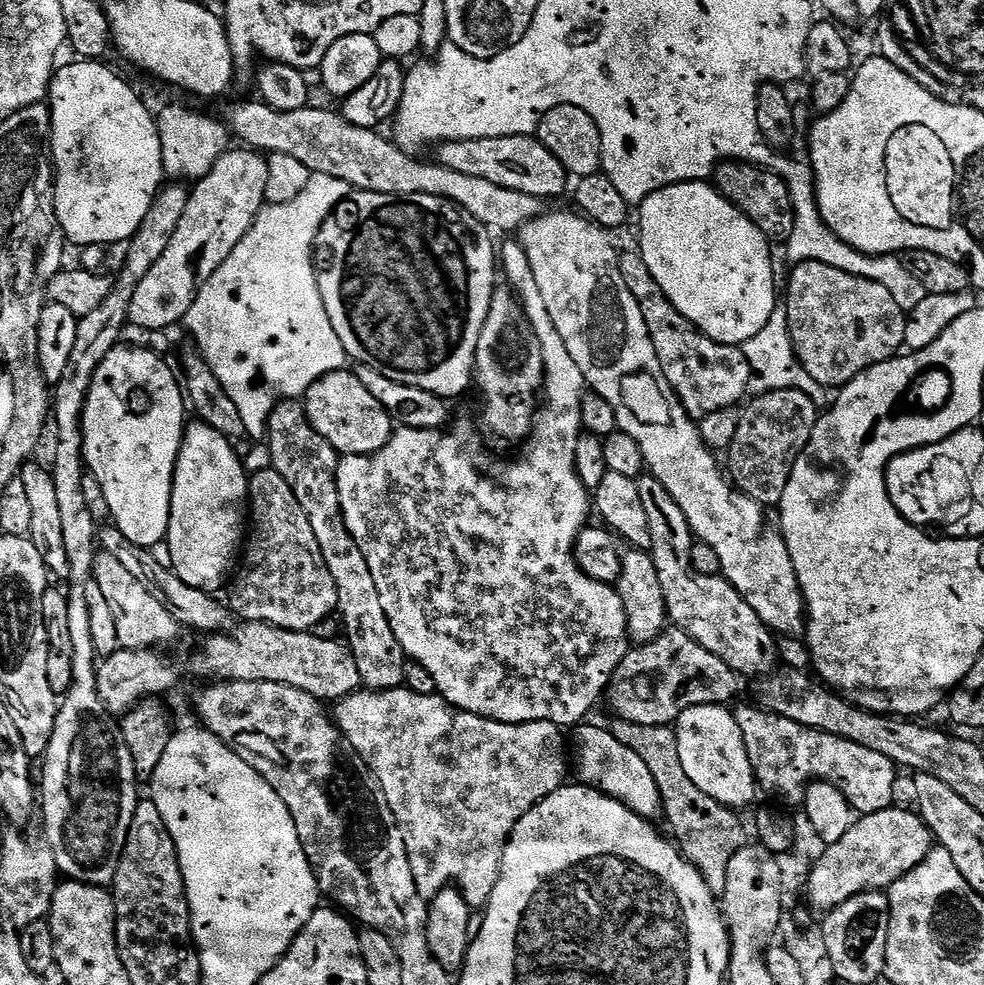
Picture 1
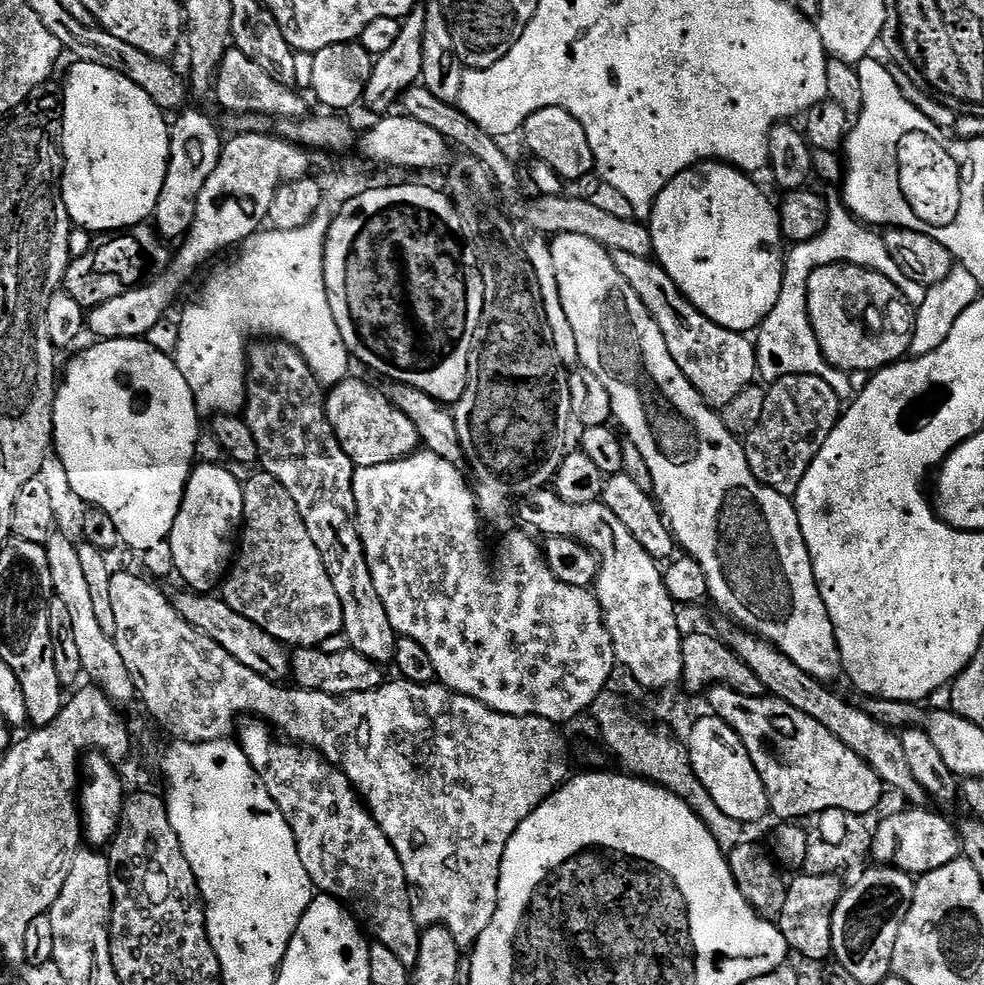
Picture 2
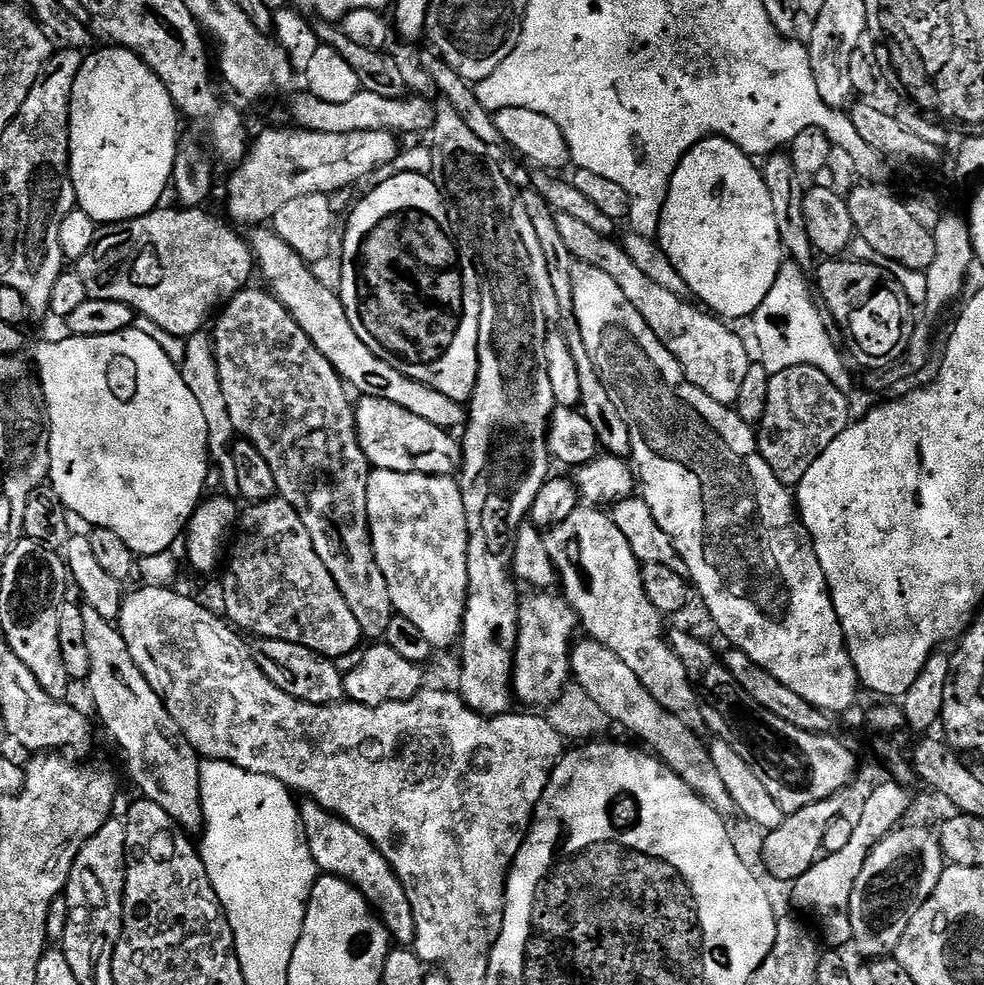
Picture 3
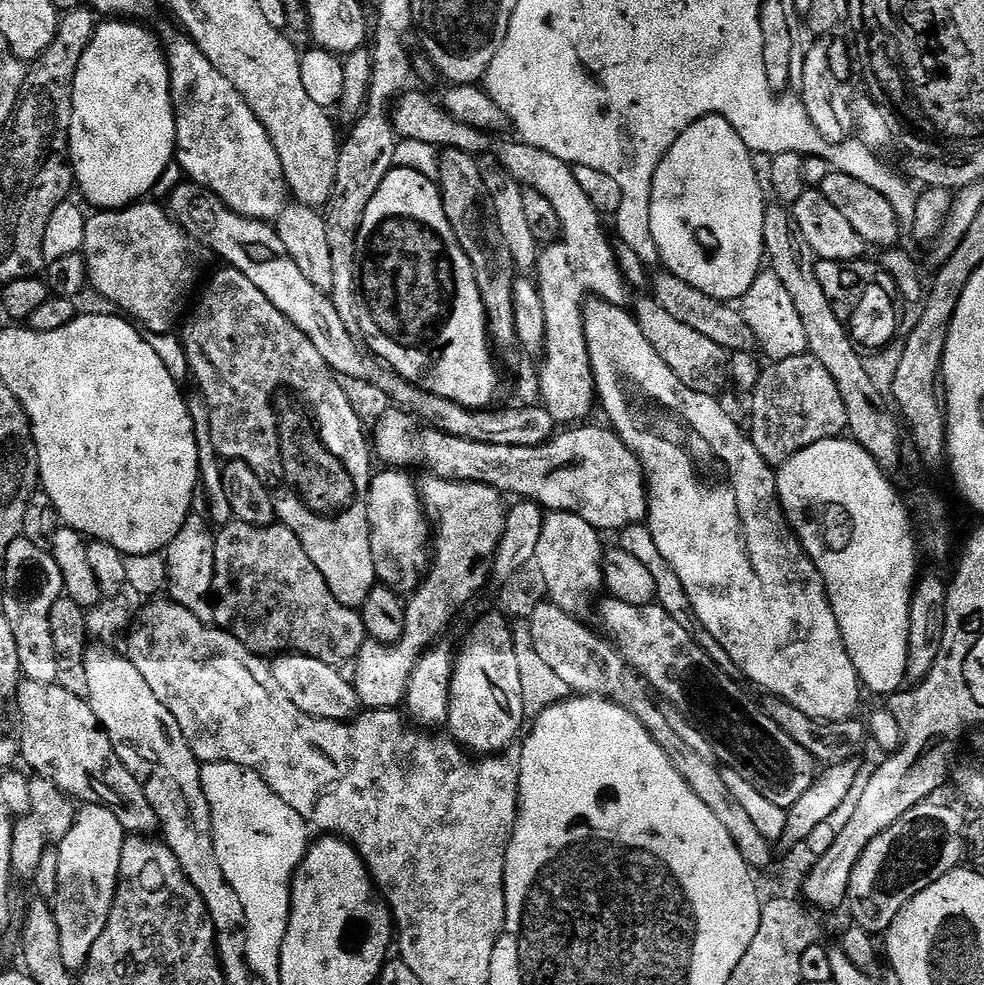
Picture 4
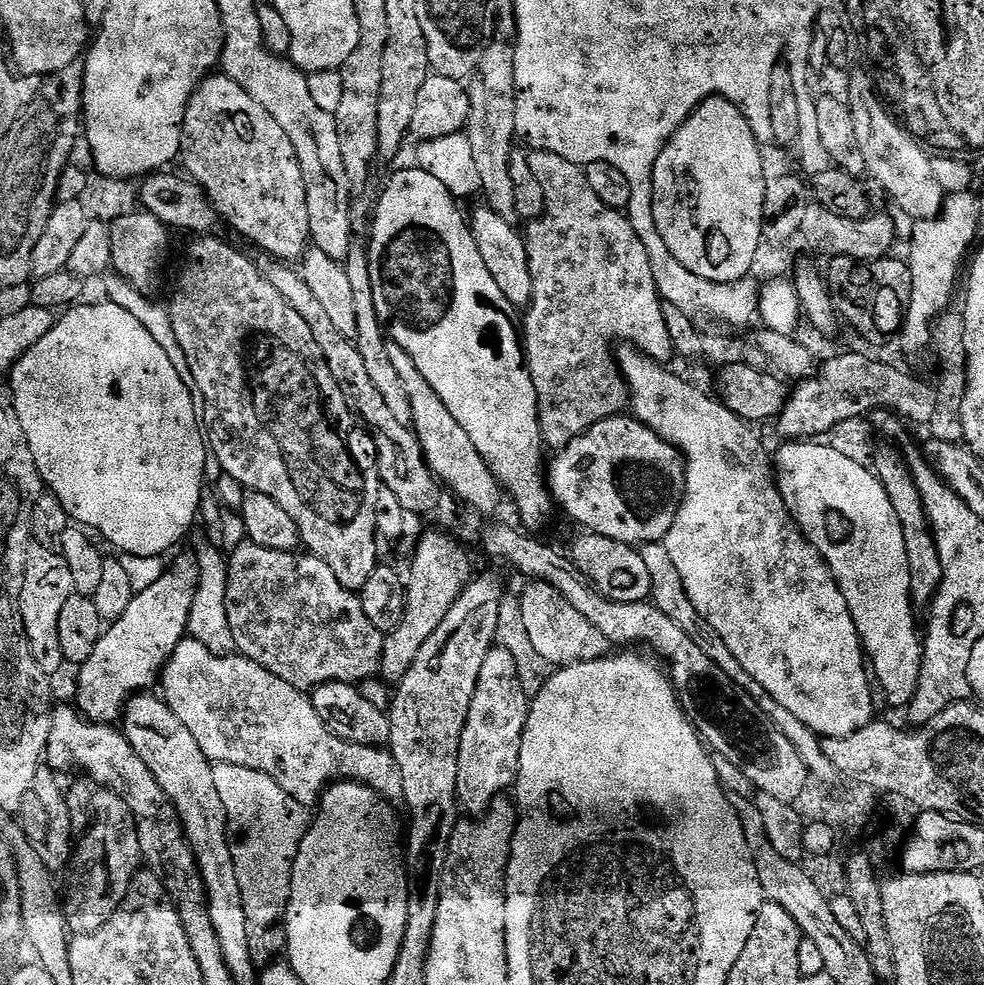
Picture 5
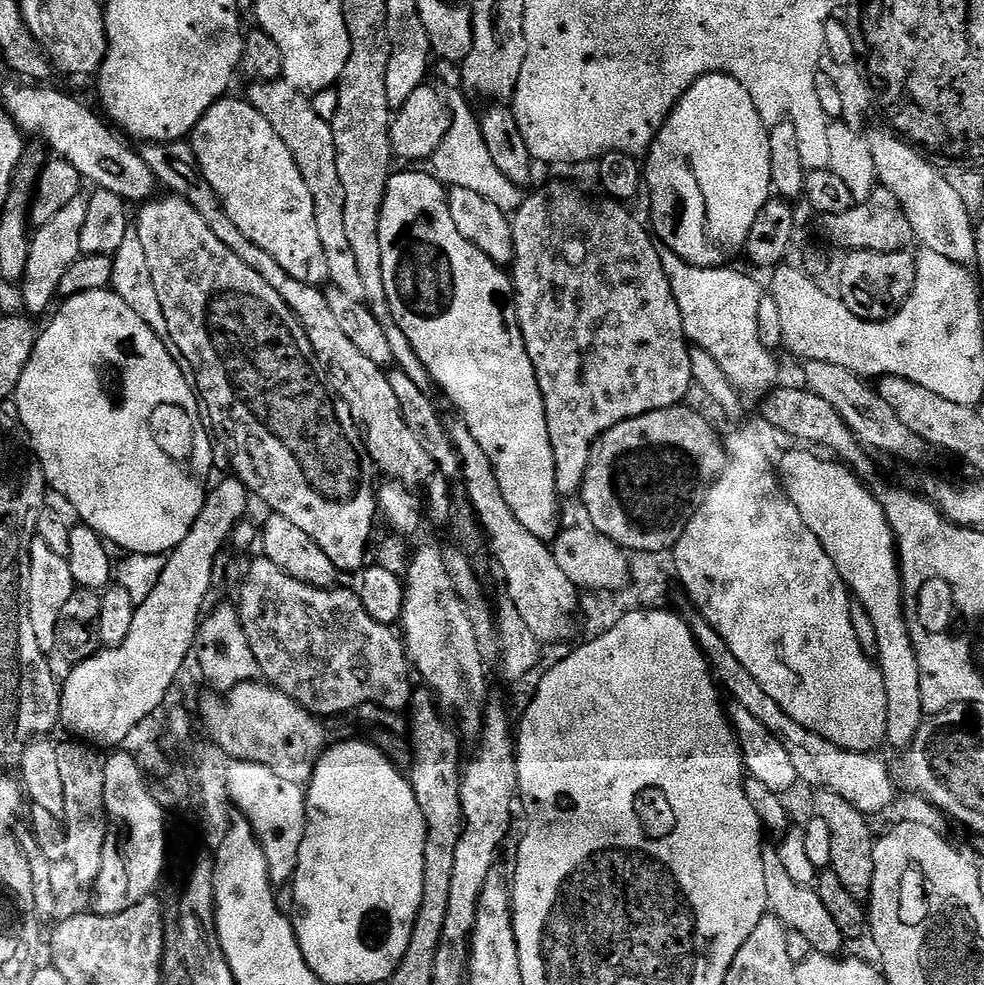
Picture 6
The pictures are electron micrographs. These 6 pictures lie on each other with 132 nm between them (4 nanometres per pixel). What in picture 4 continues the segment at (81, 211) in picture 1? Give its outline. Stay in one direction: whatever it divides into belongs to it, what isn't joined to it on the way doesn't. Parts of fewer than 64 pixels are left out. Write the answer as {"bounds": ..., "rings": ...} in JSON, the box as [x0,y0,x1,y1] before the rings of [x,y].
{"bounds":[70,18,178,210],"rings":[[[112,18],[101,23],[97,27],[96,33],[92,36],[90,46],[86,54],[82,56],[79,72],[74,82],[74,118],[72,119],[72,143],[70,145],[70,155],[74,165],[74,180],[78,185],[78,192],[81,192],[96,210],[119,210],[127,208],[137,202],[143,201],[144,196],[160,179],[164,176],[164,171],[168,168],[168,163],[173,163],[178,152],[176,143],[176,105],[172,102],[172,70],[168,66],[168,58],[165,49],[160,48],[156,41],[156,36],[148,28],[143,28],[143,23],[129,22],[124,18]]]}

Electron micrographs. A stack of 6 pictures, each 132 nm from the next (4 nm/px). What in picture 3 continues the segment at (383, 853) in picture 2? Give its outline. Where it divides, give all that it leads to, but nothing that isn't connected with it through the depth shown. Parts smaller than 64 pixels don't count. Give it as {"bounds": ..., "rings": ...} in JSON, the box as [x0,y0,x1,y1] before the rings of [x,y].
{"bounds":[299,802,415,946],"rings":[[[304,802],[299,805],[300,826],[307,839],[308,849],[321,873],[342,878],[363,894],[364,899],[378,913],[380,921],[388,929],[389,937],[397,945],[408,946],[415,939],[413,914],[404,894],[404,888],[396,872],[388,865],[380,851],[369,842],[366,834],[354,830],[339,816],[319,808],[317,804]]]}

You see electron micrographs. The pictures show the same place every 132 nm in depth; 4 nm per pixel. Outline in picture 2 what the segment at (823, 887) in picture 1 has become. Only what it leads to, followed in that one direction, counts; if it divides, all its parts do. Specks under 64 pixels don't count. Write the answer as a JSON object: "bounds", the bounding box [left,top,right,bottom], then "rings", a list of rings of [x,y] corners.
{"bounds":[872,807,961,878],"rings":[[[909,807],[909,812],[896,812],[876,828],[872,836],[872,856],[877,865],[900,868],[919,878],[930,870],[938,870],[961,859],[960,833],[957,825],[944,816],[928,812],[927,807]]]}

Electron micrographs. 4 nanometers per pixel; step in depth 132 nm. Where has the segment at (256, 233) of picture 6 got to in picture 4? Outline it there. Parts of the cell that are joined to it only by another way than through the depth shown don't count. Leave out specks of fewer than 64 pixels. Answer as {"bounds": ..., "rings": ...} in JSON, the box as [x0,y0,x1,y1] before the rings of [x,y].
{"bounds":[166,38,290,222],"rings":[[[183,38],[184,40],[176,40],[172,45],[167,45],[166,55],[168,58],[168,66],[172,70],[172,102],[176,105],[176,143],[178,145],[178,164],[188,171],[187,179],[191,183],[208,188],[218,198],[222,198],[222,202],[230,210],[234,210],[238,214],[242,214],[251,220],[262,220],[265,222],[279,221],[280,215],[284,209],[290,204],[290,189],[288,180],[284,176],[284,163],[276,149],[276,143],[272,140],[272,135],[268,133],[266,126],[256,117],[254,110],[249,106],[248,99],[245,98],[237,88],[232,85],[230,78],[226,78],[226,74],[222,74],[213,64],[208,61],[206,54],[202,54],[202,50],[197,46],[195,40],[191,38]]]}

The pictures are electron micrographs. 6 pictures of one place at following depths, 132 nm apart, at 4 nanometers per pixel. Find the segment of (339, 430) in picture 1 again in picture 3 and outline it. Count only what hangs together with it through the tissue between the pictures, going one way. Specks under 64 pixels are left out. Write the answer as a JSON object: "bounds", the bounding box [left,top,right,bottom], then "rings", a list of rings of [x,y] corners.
{"bounds":[354,396,462,476],"rings":[[[360,396],[354,404],[356,441],[373,469],[417,472],[431,476],[452,476],[460,467],[462,448],[451,431],[439,428],[410,410],[382,398]]]}

